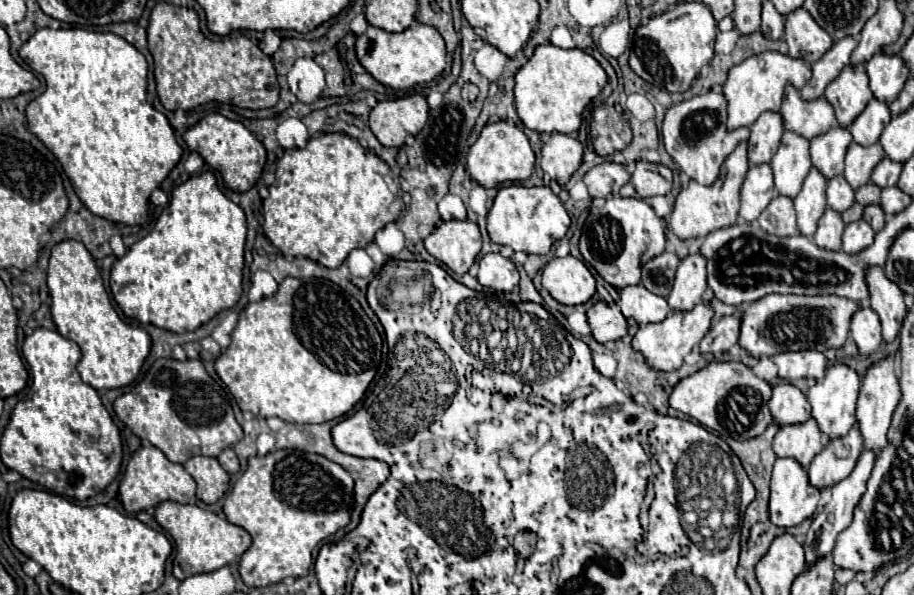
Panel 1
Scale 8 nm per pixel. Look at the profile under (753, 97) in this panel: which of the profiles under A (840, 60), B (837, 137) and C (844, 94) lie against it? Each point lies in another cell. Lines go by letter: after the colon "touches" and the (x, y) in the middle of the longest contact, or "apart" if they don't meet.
A: touches (810, 77)
B: apart
C: apart

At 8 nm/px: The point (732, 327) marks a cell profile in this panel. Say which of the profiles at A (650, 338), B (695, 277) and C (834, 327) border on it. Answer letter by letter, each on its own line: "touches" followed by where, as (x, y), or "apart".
A: touches (704, 334)
B: apart
C: touches (740, 327)

